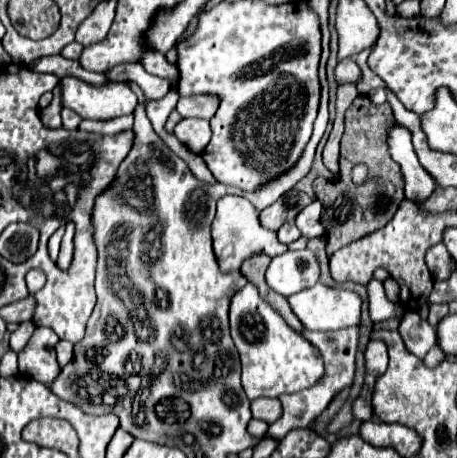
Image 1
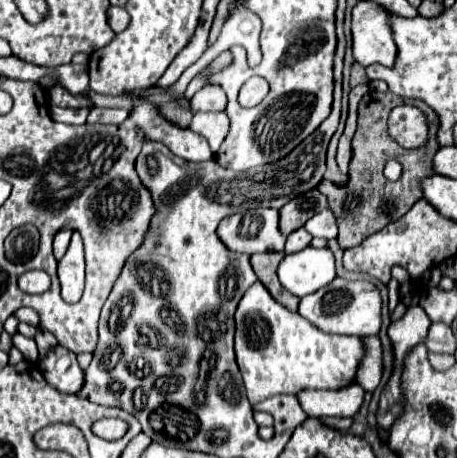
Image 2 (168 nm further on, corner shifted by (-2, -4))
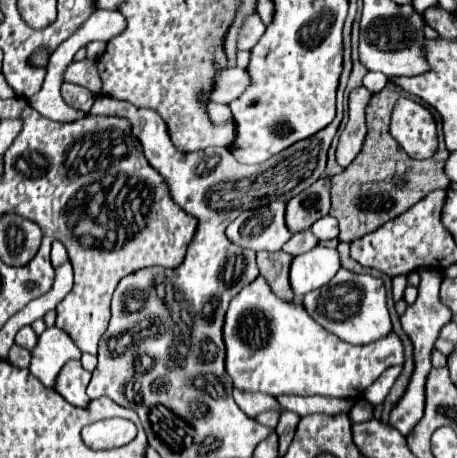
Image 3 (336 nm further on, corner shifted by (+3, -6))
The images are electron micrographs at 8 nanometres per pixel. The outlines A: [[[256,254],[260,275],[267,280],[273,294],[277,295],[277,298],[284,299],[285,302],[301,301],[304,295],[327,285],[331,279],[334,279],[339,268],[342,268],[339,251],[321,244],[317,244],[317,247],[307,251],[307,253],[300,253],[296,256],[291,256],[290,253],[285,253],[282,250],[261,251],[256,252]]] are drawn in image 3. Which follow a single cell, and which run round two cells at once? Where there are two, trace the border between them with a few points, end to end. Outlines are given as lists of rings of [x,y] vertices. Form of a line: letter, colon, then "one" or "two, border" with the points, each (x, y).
A: two, border (294, 256), (289, 268), (289, 284), (295, 299)

